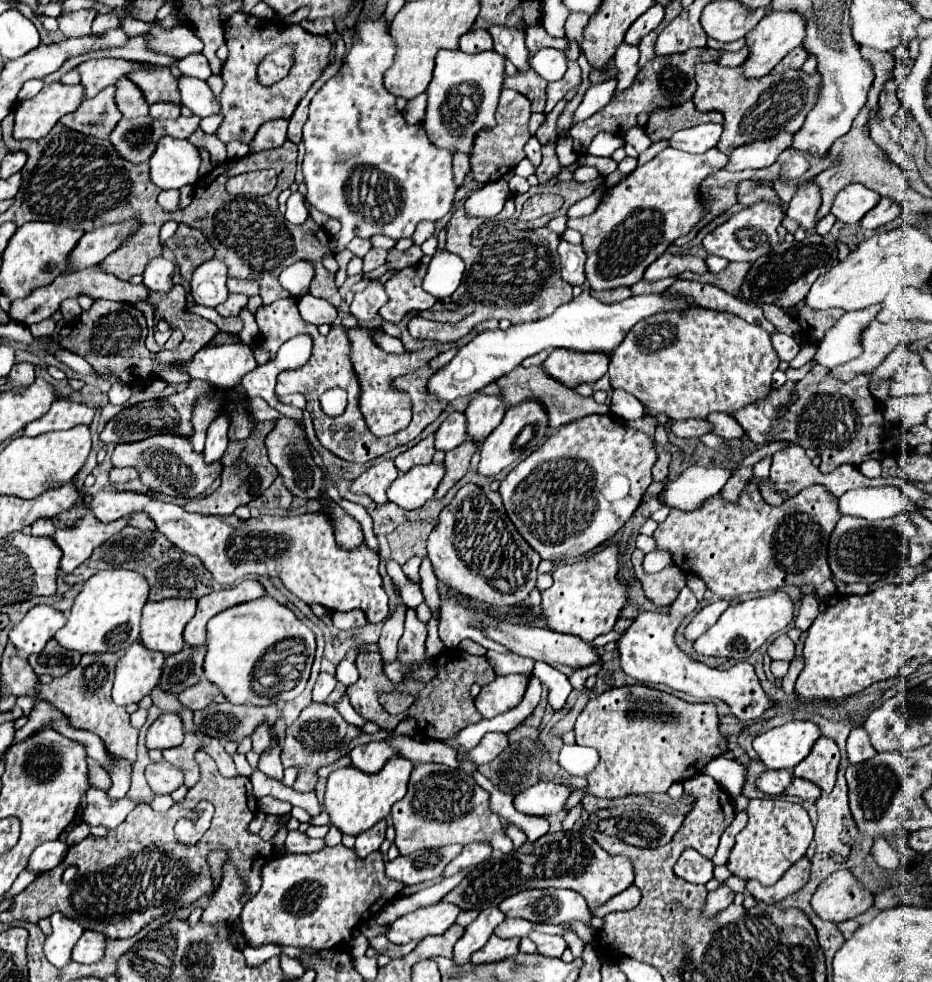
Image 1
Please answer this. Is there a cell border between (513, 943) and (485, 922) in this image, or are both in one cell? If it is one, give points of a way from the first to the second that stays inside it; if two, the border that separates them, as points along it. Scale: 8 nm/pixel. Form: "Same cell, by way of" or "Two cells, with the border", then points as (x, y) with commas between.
Two cells, with the border (470, 963), (471, 956), (475, 952), (477, 952), (477, 950), (480, 950), (481, 948), (483, 948), (483, 946), (486, 946), (488, 939), (494, 933)

